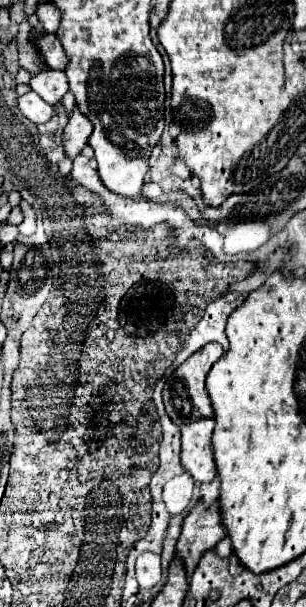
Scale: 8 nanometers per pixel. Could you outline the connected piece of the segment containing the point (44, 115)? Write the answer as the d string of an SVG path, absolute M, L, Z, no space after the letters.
M33 90L27 92L27 94L23 94L23 96L19 96L17 98L17 106L19 106L21 114L25 118L29 118L31 122L35 122L35 124L47 122L51 118L51 112L55 112L55 108L51 104L43 102Z

